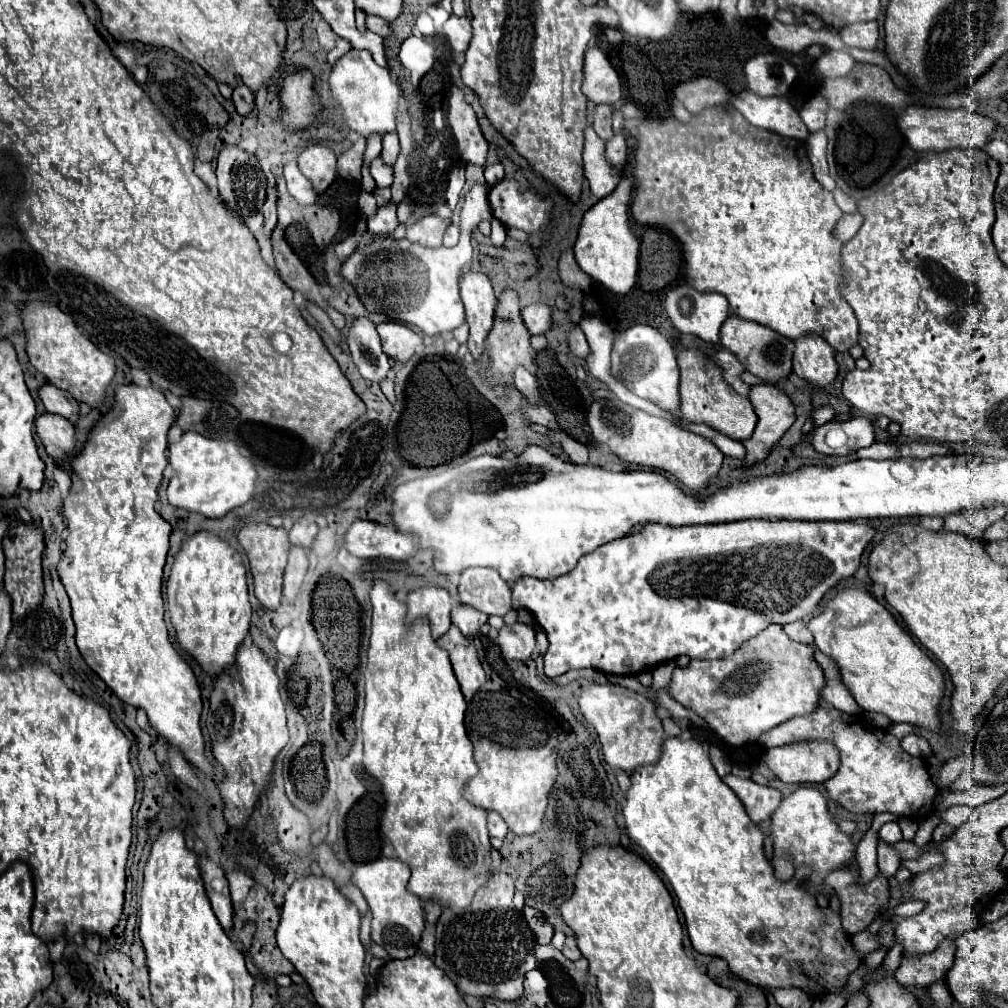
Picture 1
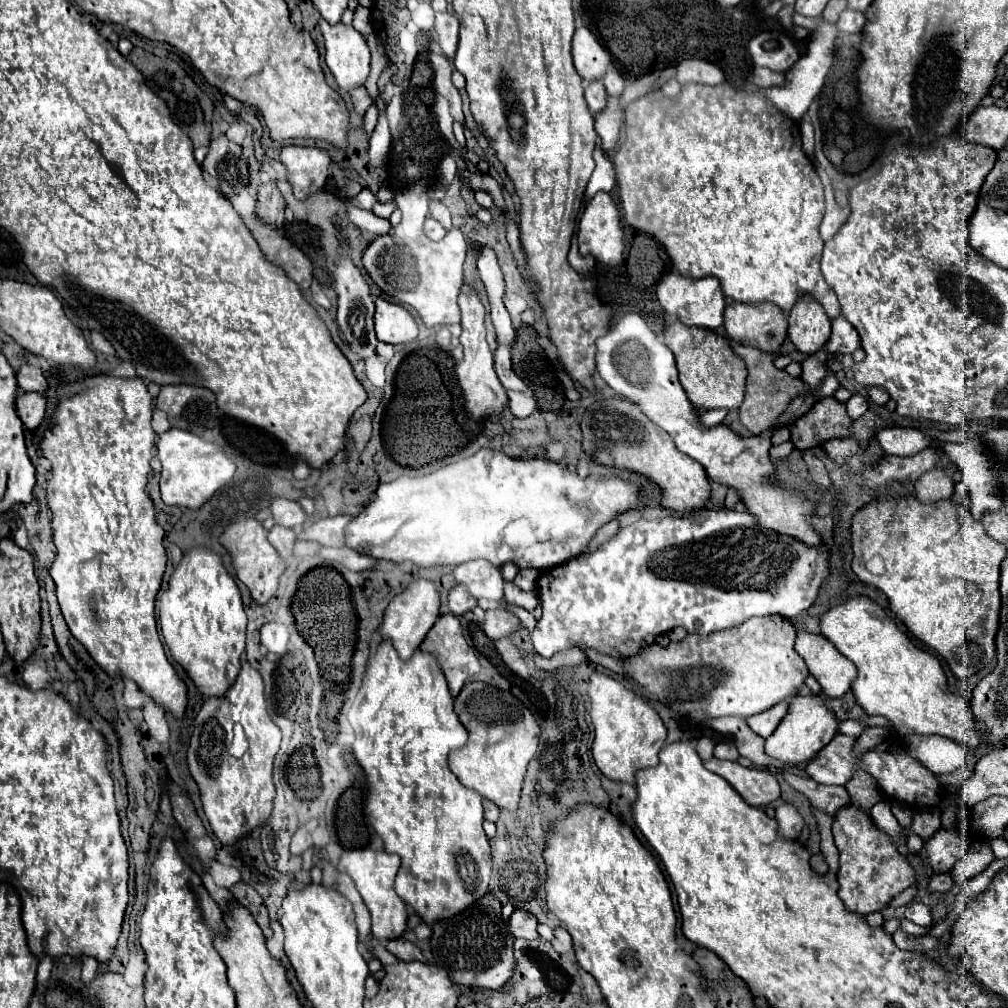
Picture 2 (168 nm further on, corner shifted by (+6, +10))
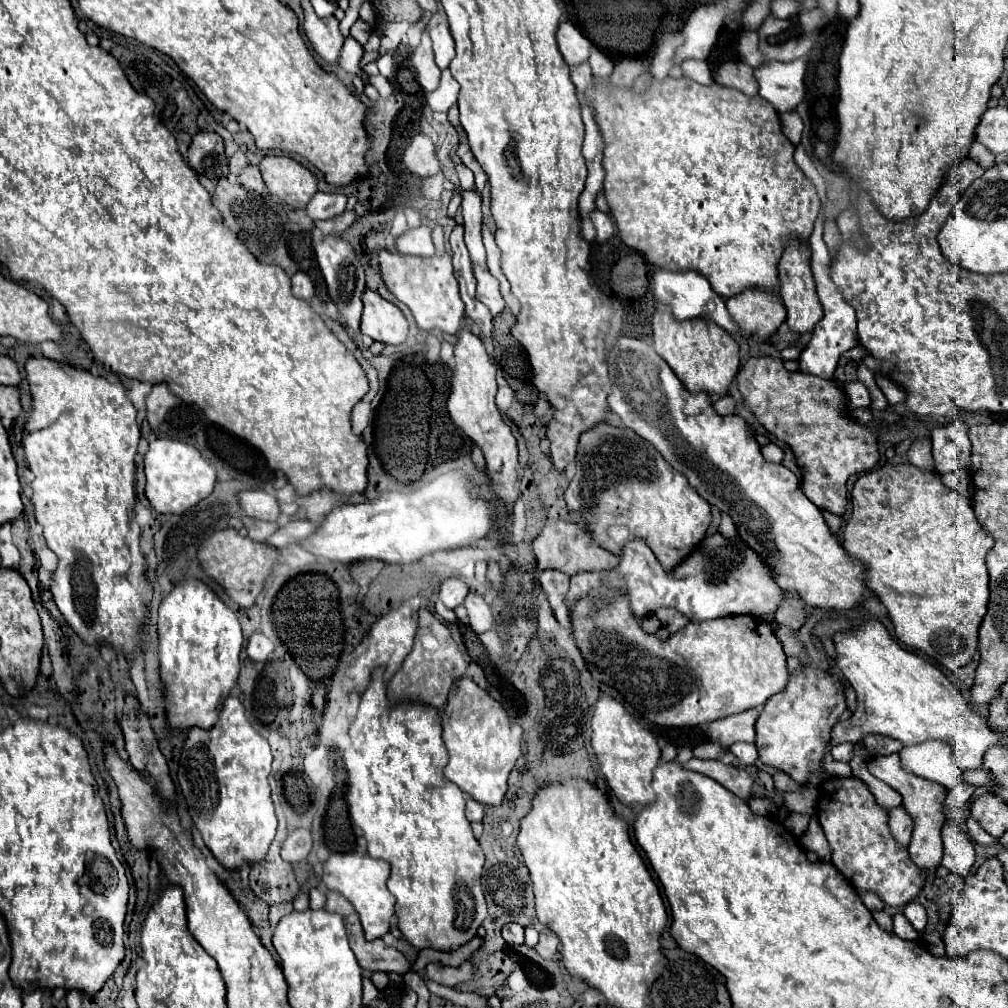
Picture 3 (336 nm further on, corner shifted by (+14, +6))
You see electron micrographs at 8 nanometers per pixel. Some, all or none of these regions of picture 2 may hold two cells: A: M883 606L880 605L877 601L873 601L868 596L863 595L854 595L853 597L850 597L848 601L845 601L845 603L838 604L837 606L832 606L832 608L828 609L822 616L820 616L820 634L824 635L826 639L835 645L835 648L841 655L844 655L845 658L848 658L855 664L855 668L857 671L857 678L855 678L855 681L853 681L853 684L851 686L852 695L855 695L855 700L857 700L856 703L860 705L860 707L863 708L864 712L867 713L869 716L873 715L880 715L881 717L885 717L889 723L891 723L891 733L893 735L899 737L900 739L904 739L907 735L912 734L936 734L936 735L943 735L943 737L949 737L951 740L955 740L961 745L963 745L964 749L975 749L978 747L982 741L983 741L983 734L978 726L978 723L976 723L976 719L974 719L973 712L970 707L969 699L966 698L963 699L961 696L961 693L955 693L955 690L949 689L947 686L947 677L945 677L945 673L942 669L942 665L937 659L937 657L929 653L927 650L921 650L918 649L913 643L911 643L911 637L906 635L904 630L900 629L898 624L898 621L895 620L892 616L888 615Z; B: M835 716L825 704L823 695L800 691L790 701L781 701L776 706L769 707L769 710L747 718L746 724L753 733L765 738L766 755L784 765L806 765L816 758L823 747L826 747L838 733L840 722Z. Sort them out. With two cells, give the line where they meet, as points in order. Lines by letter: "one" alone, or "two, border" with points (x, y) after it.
A: one
B: two, border (789, 701), (786, 712), (776, 725), (776, 728), (765, 738)

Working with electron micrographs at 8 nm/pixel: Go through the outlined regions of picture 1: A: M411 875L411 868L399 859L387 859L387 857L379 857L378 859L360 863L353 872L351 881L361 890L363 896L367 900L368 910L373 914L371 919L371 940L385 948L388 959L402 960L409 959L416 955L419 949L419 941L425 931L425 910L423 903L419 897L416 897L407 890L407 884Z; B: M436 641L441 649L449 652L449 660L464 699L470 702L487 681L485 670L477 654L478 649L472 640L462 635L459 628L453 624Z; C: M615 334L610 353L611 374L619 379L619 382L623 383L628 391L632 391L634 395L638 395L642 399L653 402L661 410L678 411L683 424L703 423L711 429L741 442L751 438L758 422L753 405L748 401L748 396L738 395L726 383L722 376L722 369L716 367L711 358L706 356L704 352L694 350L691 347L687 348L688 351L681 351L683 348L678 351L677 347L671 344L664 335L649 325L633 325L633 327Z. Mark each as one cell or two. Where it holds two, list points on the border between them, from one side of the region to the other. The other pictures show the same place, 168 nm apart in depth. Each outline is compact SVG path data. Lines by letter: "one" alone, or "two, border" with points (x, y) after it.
A: one
B: one
C: two, border (677, 350), (675, 357), (679, 369), (678, 410)

